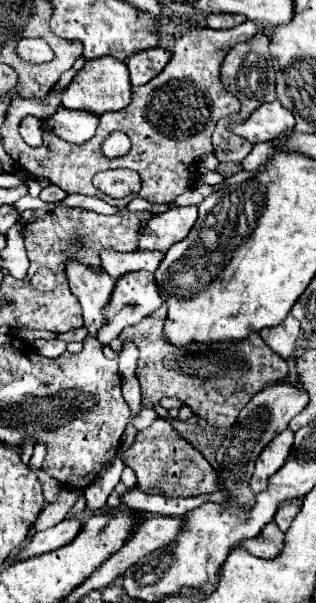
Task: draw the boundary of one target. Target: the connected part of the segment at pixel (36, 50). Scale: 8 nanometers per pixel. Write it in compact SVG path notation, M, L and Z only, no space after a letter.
M30 38L30 40L20 40L18 46L16 46L16 52L18 56L24 60L26 56L40 56L42 62L46 62L48 58L52 58L52 50L44 44L44 40L36 40L36 38Z

